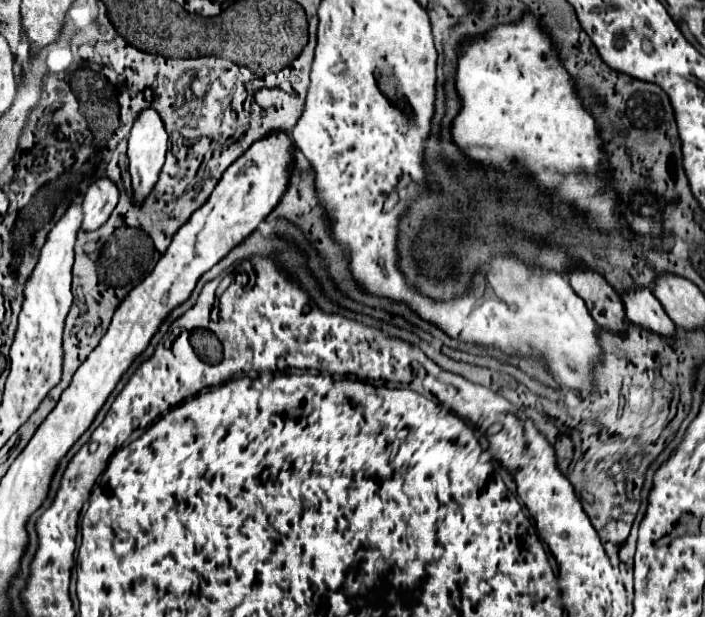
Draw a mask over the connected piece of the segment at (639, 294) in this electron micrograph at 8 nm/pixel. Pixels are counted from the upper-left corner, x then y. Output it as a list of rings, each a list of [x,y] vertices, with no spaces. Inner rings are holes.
[[[636,289],[636,291],[628,291],[628,293],[620,293],[620,297],[624,299],[626,317],[632,323],[636,323],[644,329],[652,329],[654,333],[668,335],[668,337],[676,331],[676,325],[664,313],[660,301],[652,295],[650,289]]]

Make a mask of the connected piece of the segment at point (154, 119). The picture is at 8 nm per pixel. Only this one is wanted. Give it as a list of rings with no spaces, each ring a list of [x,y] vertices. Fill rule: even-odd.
[[[142,109],[132,125],[128,139],[130,175],[134,199],[142,201],[158,181],[168,147],[168,133],[156,109]]]

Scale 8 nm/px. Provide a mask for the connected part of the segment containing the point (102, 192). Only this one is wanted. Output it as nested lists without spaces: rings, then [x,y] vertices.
[[[98,177],[86,191],[84,195],[84,221],[82,221],[82,229],[84,231],[94,231],[98,229],[102,223],[106,223],[106,219],[110,217],[110,213],[114,211],[116,203],[118,203],[118,187],[112,179]]]

